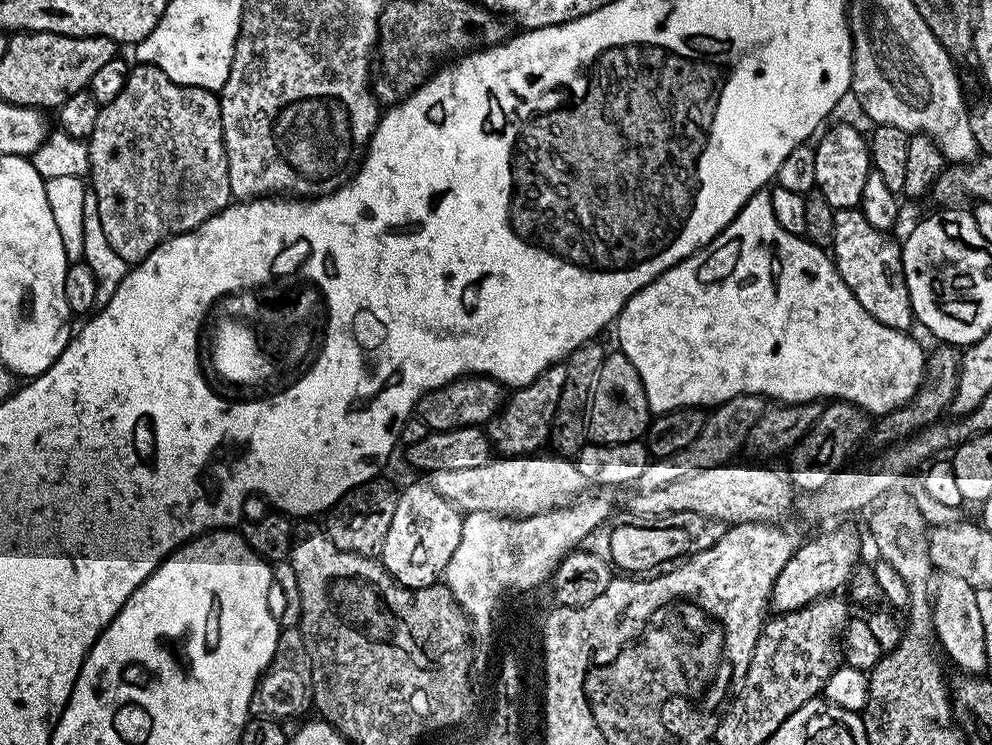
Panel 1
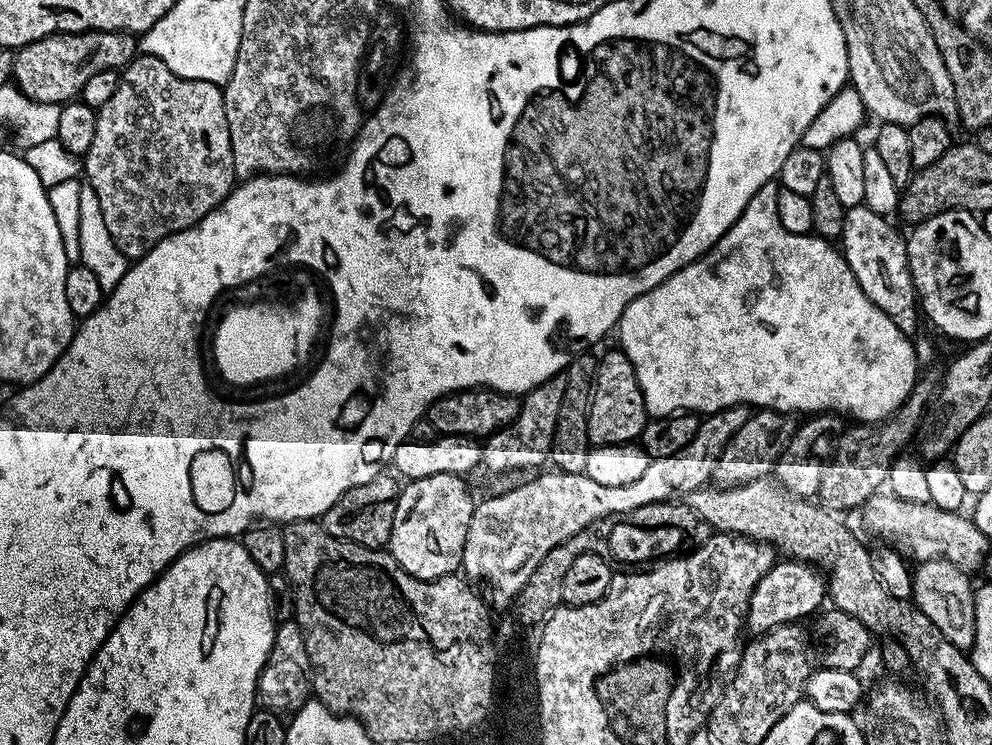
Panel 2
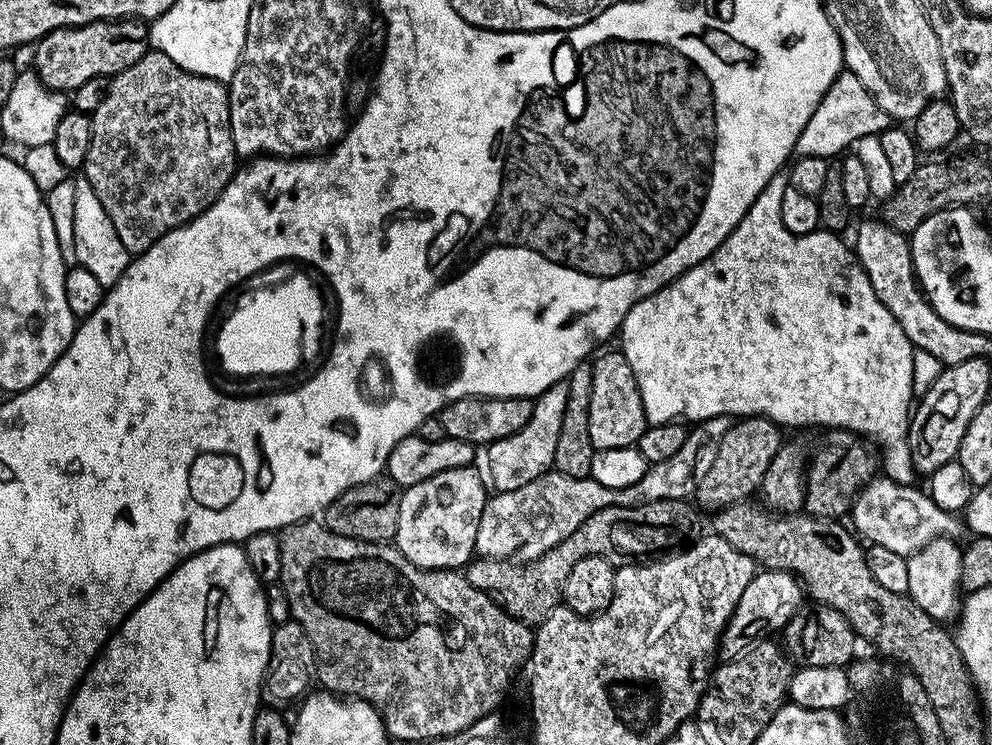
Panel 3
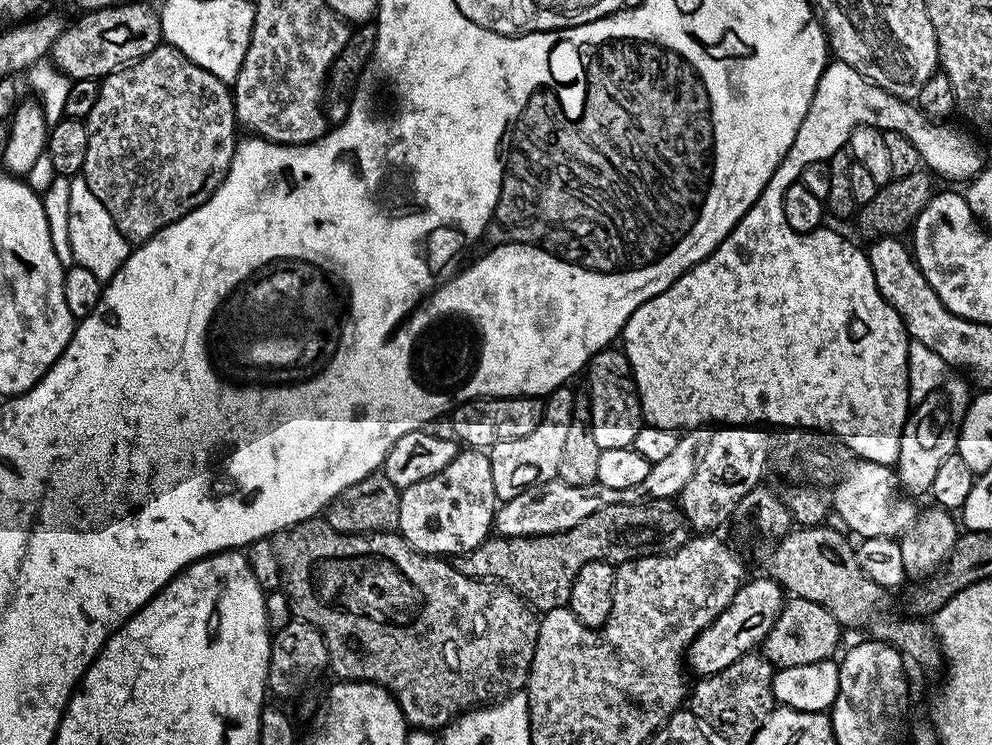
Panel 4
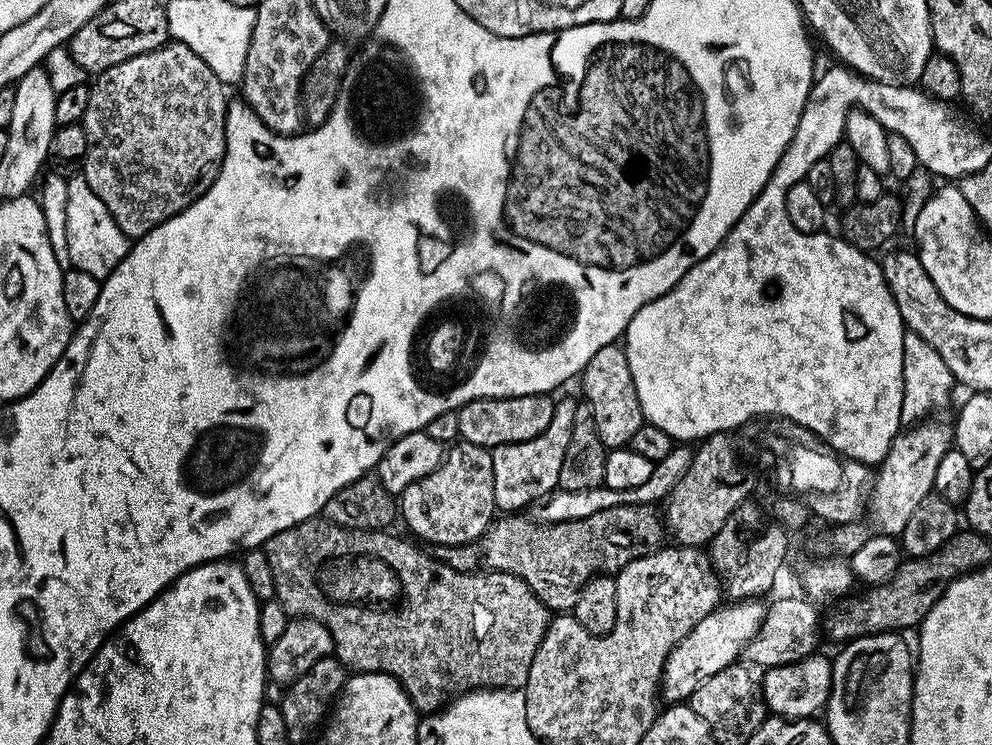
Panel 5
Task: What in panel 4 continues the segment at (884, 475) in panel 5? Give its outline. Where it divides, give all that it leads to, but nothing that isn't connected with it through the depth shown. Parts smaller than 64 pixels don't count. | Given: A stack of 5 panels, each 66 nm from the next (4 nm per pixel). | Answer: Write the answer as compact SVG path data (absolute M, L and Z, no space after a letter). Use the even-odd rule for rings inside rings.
M947 377L944 383L938 386L938 390L931 392L909 411L908 421L904 423L902 430L900 458L894 469L901 489L910 497L920 498L923 492L924 495L931 493L934 477L938 475L942 462L956 455L960 427L966 418L969 401L974 395L973 385L965 380Z

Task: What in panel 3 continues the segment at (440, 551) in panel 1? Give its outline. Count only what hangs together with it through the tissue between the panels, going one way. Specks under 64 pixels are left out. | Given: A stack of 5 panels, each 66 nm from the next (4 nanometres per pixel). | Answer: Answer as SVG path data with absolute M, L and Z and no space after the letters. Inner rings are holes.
M469 466L442 470L442 474L434 474L434 478L426 478L426 482L401 491L394 547L414 566L460 570L473 559L478 522L490 497L485 477L481 473L480 477L474 469Z

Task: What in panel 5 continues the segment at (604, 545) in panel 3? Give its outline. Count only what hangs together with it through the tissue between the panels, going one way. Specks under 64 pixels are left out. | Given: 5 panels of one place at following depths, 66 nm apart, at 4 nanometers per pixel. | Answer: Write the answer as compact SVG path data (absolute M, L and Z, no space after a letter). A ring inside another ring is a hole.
M636 504L612 506L591 514L590 517L578 518L577 521L562 521L557 524L536 523L535 520L525 518L520 514L504 514L493 519L477 540L472 540L468 544L437 544L434 548L434 555L437 560L450 566L456 572L514 574L522 578L526 586L530 586L533 594L547 608L564 614L574 608L575 603L578 602L581 585L587 583L594 574L615 573L638 558L648 556L652 552L659 552L665 544L666 525L661 513L653 505Z

